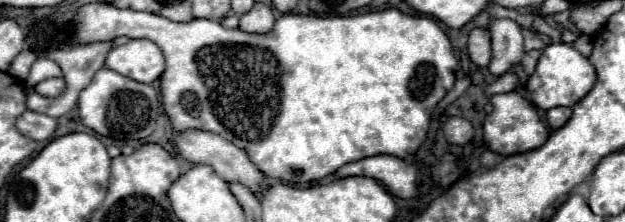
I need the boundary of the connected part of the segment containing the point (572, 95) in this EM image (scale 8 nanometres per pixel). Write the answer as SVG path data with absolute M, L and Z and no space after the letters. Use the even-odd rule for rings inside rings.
M549 44L537 62L535 72L527 80L527 92L531 102L541 110L551 110L557 106L577 104L595 84L595 68L591 62L581 56L571 44Z

